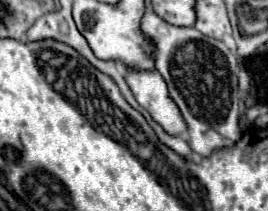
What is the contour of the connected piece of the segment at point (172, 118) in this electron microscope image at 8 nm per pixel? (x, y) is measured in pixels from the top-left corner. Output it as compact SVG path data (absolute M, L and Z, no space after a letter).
M156 71L152 73L126 73L128 85L136 97L136 101L152 115L152 119L162 125L162 129L168 135L184 135L188 131L188 125L178 109L178 105L172 101L166 81Z

